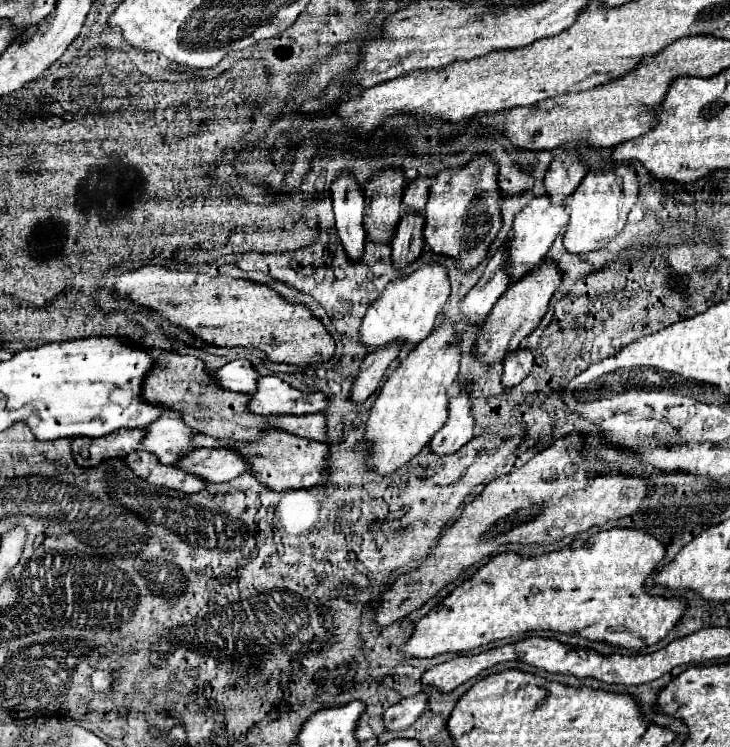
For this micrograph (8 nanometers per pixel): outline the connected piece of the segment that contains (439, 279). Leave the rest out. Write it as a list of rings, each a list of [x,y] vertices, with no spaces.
[[[423,262],[411,276],[393,280],[383,294],[371,304],[367,310],[359,336],[361,342],[369,348],[379,348],[393,340],[403,340],[405,344],[417,344],[427,338],[437,322],[443,304],[449,298],[449,276],[445,264],[439,262]]]

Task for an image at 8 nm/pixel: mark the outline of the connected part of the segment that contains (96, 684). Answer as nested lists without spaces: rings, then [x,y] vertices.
[[[97,670],[91,674],[91,688],[95,692],[111,692],[113,690],[113,682],[115,682],[115,674],[117,672],[105,672],[105,670]]]

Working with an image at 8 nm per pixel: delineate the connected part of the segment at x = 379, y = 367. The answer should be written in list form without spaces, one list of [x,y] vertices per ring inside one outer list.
[[[393,342],[393,346],[383,346],[381,350],[373,350],[367,354],[367,358],[363,360],[361,370],[355,378],[353,392],[351,392],[355,404],[365,402],[379,388],[379,382],[387,370],[387,366],[393,360],[397,360],[399,354],[401,354],[401,346],[397,346],[397,342]]]

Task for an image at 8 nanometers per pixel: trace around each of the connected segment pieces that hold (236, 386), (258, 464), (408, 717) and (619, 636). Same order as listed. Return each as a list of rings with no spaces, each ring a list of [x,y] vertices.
[[[237,358],[213,372],[213,378],[221,388],[245,394],[253,394],[253,386],[257,386],[259,376],[261,374],[257,372],[257,368],[245,358]]]
[[[267,430],[263,440],[249,442],[249,444],[223,442],[223,440],[213,440],[205,434],[197,434],[193,444],[197,448],[203,448],[203,446],[231,446],[231,448],[235,448],[251,464],[251,470],[257,476],[257,480],[267,484],[273,490],[311,488],[311,486],[325,484],[329,480],[329,446],[323,442],[299,438],[299,436],[293,436],[287,432]]]
[[[419,692],[411,698],[403,698],[389,710],[385,710],[385,726],[387,730],[405,730],[409,728],[427,708],[429,700],[425,692]]]
[[[609,528],[601,530],[587,540],[573,540],[557,552],[541,554],[535,558],[521,556],[517,552],[501,552],[493,556],[477,574],[457,586],[441,604],[431,610],[421,622],[415,624],[415,632],[401,652],[409,658],[431,658],[443,652],[467,652],[485,646],[493,640],[511,638],[531,630],[559,630],[577,632],[589,640],[603,640],[623,648],[643,648],[661,642],[667,632],[677,624],[677,620],[689,608],[685,598],[663,598],[651,596],[645,590],[647,576],[655,570],[661,556],[665,556],[665,546],[637,528]]]

